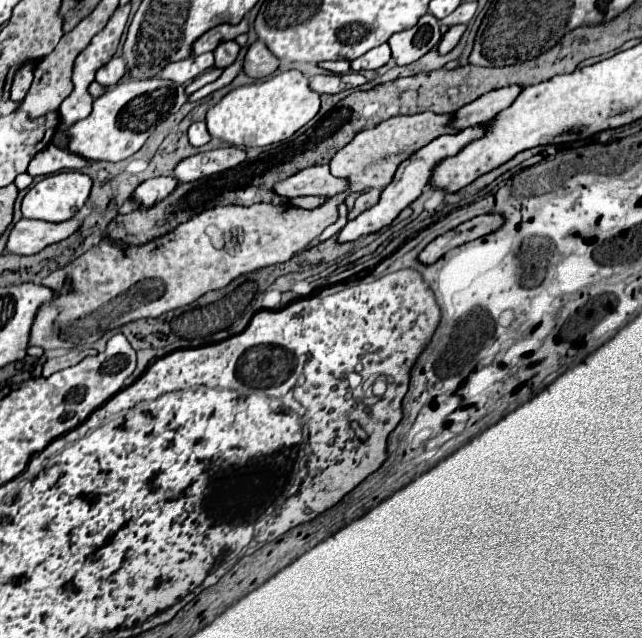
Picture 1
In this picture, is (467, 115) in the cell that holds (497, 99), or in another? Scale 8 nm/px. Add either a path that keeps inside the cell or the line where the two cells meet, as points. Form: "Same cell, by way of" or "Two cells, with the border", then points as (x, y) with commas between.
Same cell, by way of (466, 112)

